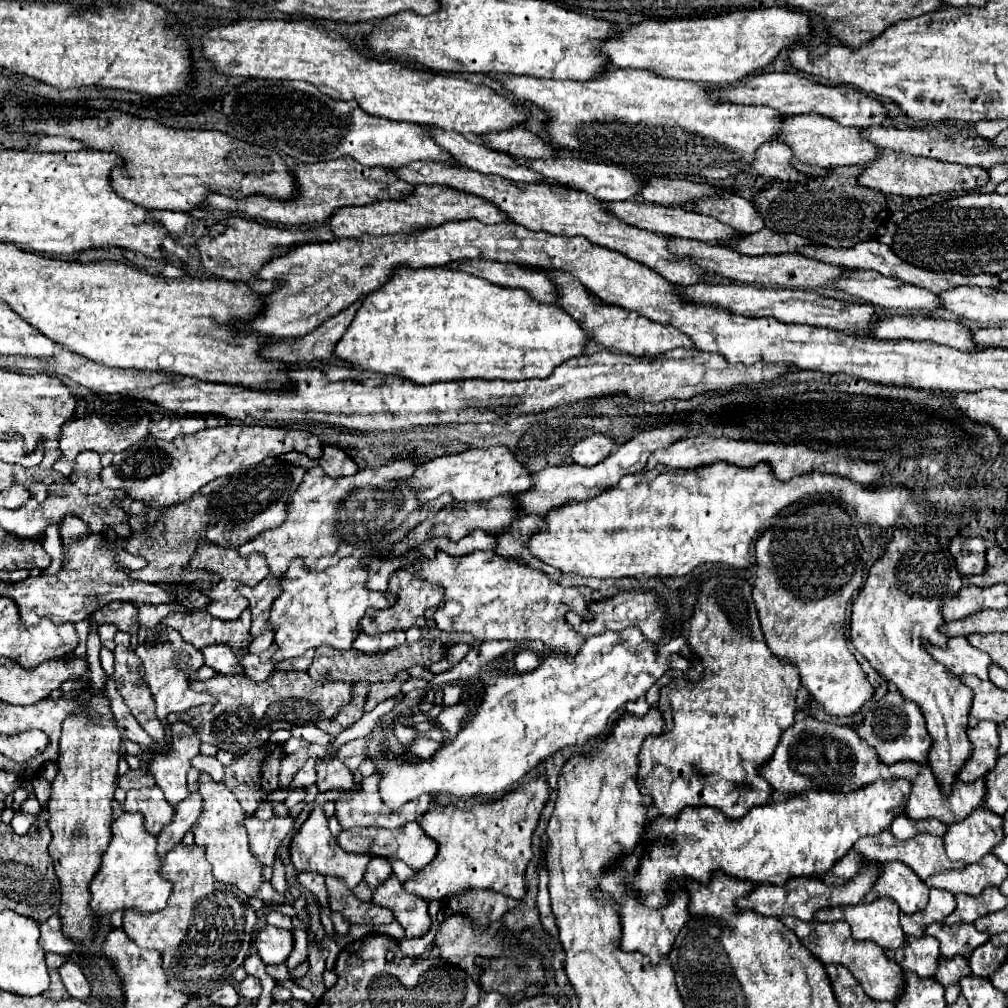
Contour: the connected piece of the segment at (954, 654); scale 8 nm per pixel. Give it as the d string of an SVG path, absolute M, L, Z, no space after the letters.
M964 636L948 638L946 650L934 648L930 644L926 644L926 648L932 654L932 658L936 662L944 664L946 670L952 672L954 676L974 674L980 680L988 680L988 666L992 664L992 660L988 658L988 654L984 654L984 652L976 650L972 644L968 644Z

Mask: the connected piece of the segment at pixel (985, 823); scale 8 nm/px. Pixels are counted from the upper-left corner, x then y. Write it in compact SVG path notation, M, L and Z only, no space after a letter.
M978 808L962 822L950 824L944 836L948 858L952 862L964 860L966 864L978 862L984 854L994 850L1000 838L1004 838L1002 824L1004 818L992 814L988 808Z

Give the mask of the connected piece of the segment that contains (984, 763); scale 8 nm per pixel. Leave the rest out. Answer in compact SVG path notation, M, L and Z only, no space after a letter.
M978 722L978 726L968 728L968 736L972 738L974 752L958 774L958 780L962 782L974 782L978 778L984 778L988 770L992 770L992 766L996 764L994 758L998 758L1000 746L998 724L994 722Z

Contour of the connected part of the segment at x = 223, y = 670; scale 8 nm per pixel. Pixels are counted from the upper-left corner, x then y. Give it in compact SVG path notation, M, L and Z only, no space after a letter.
M206 646L202 650L206 666L212 666L220 674L244 674L244 668L240 664L240 658L248 654L248 648L232 650L230 646Z

